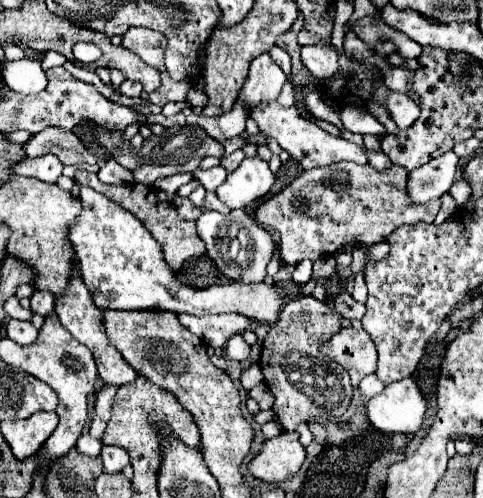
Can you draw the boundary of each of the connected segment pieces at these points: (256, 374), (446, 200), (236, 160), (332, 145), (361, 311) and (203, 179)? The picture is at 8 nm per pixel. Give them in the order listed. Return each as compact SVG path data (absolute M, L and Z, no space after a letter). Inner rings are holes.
M256 364L254 368L248 368L248 370L242 374L240 382L242 382L242 386L244 386L246 390L250 390L252 386L256 386L256 384L264 382L264 376L262 376L262 372L260 372L260 366Z
M446 192L442 198L440 198L440 202L442 202L442 206L440 206L440 212L438 212L438 216L436 216L436 224L440 224L442 220L448 220L454 212L456 212L456 200Z
M236 150L236 152L232 152L232 154L228 154L228 156L222 158L222 166L224 166L228 172L232 172L232 170L236 170L236 168L240 166L242 158L244 158L244 152L242 152L242 150Z
M276 100L270 102L270 104L260 104L256 106L256 110L252 112L252 118L258 122L262 134L266 138L276 138L280 142L280 146L284 150L290 152L290 156L302 164L304 170L310 170L310 168L318 168L318 166L328 166L328 164L334 164L334 162L342 162L342 160L350 160L350 162L356 162L356 164L366 164L366 154L364 150L360 150L360 146L340 138L340 136L334 136L322 128L318 128L316 124L304 120L294 106L286 108L286 106L280 106Z
M340 292L338 296L336 296L336 306L334 306L344 318L348 318L348 320L352 320L352 318L362 318L366 312L365 304L356 302L348 292Z
M222 166L210 170L202 170L198 167L192 172L192 175L200 181L208 192L215 191L225 181L227 174L227 171Z

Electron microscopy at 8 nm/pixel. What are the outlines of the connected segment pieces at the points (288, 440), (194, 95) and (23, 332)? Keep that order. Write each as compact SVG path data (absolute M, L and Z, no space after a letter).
M282 432L262 444L258 456L248 464L248 472L264 482L284 482L296 474L306 458L304 446L298 442L298 432Z
M192 89L190 92L188 92L188 96L186 98L186 101L191 104L193 108L195 107L204 107L208 102L207 95L199 90Z
M10 320L6 330L8 330L8 338L22 344L22 346L32 344L38 336L38 330L30 322L22 322L22 320Z

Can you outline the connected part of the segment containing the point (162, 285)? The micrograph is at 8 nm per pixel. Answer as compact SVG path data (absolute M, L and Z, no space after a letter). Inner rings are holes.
M80 186L80 200L82 200L82 214L78 216L76 224L70 228L70 240L76 248L76 258L80 266L80 274L84 284L88 286L94 304L98 308L114 308L114 310L168 310L174 314L220 314L220 312L238 312L258 322L276 322L278 312L282 306L282 290L268 286L268 284L254 284L248 288L246 284L234 282L224 286L208 286L208 288L190 288L186 284L180 284L174 272L168 268L164 260L164 252L160 244L150 236L150 232L142 226L138 218L134 218L130 212L122 210L118 204L108 200L104 194L90 190L86 186Z

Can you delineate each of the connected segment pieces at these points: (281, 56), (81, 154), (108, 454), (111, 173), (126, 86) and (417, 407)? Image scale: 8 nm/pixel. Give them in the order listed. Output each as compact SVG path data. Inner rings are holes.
M274 46L274 56L272 56L272 60L284 70L285 74L290 74L290 56L288 56L288 52L284 52L282 48Z
M44 128L44 132L34 134L24 150L28 156L38 158L44 154L54 154L62 164L96 164L98 158L80 142L74 132L64 132L62 128Z
M104 446L100 458L104 464L104 472L120 472L126 464L130 464L128 452L118 446Z
M108 158L106 166L100 168L98 178L102 182L108 182L108 184L128 184L128 182L132 182L132 174L124 166L116 164L116 160L112 160L112 158Z
M124 80L124 82L120 84L120 92L122 92L124 96L136 98L136 96L140 96L140 94L142 94L142 84L140 84L140 82L130 82L130 80Z
M416 378L392 382L384 392L370 400L368 416L374 428L392 434L416 434L426 414L426 396Z

